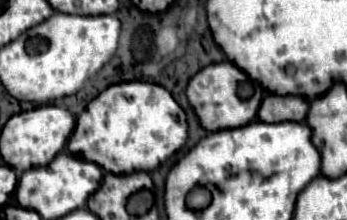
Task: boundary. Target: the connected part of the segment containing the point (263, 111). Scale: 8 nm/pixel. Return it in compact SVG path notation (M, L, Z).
M266 95L260 109L258 119L264 123L280 123L280 121L304 121L308 113L308 101L296 95Z

